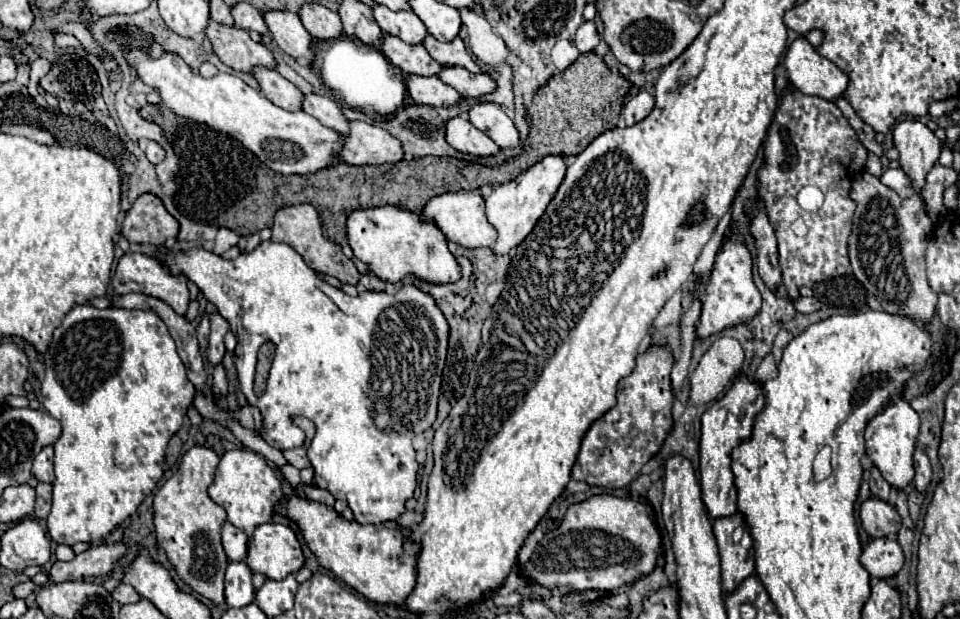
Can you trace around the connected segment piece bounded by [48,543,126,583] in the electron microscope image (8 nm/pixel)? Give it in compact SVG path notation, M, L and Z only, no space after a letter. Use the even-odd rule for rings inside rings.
M122 543L116 545L92 545L88 551L78 553L72 561L56 561L50 567L48 577L54 583L80 579L80 577L100 577L112 573L116 561L126 553Z

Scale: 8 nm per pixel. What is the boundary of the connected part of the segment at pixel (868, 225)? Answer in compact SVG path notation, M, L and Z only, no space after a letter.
M864 171L854 179L850 197L856 201L854 227L852 227L852 235L850 235L850 265L852 265L854 275L882 303L886 313L906 315L914 321L928 325L936 311L938 295L930 289L930 285L926 281L924 251L926 251L926 243L932 235L932 221L926 215L926 207L924 207L920 193L912 195L910 199L900 199L900 195L896 191L882 185L880 179L876 179Z

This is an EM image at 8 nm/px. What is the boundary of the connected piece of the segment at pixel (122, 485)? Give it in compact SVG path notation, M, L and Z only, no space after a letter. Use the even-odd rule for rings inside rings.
M78 305L72 307L66 317L62 319L62 325L54 331L52 343L48 347L48 355L44 357L44 367L46 367L46 377L42 381L42 405L46 413L54 419L60 421L62 425L62 435L54 443L54 499L52 499L52 509L46 519L48 523L48 533L56 543L64 545L74 545L80 541L102 541L104 535L108 535L114 527L118 527L122 521L126 521L138 505L144 501L144 497L156 487L156 483L164 475L164 451L170 441L170 437L182 427L182 421L186 417L188 407L192 405L194 399L194 385L186 377L186 369L176 353L174 339L170 337L166 325L154 311L138 311L138 309L96 309L92 305Z

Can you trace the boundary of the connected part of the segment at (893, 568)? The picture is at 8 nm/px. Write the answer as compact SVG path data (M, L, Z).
M880 537L880 539L872 539L866 545L866 549L860 555L860 561L872 577L890 579L902 569L904 555L896 539Z

